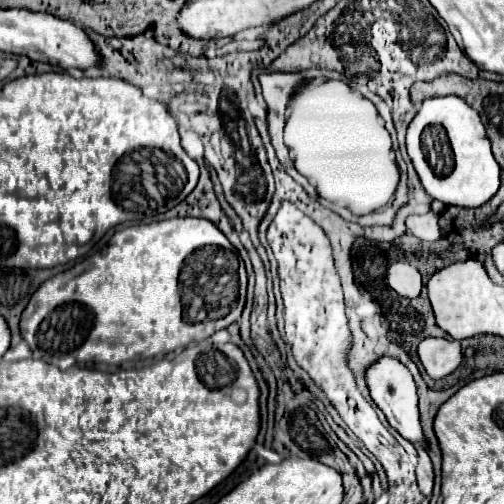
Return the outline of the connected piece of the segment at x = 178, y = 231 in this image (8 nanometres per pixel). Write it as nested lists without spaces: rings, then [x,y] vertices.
[[[171,218],[129,226],[115,232],[103,252],[39,286],[23,310],[21,336],[33,348],[33,358],[49,364],[61,356],[121,364],[165,355],[237,320],[229,314],[233,294],[225,294],[225,274],[243,272],[243,266],[239,252],[211,220]]]

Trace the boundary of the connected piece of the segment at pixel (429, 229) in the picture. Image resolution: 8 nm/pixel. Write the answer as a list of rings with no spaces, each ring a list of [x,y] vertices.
[[[433,212],[425,214],[425,216],[409,216],[407,218],[407,230],[425,242],[437,242],[441,238],[439,216],[435,216]]]

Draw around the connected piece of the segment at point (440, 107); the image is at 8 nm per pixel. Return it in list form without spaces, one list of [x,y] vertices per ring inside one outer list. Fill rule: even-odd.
[[[455,96],[429,98],[407,128],[407,154],[421,178],[425,192],[445,206],[479,208],[499,190],[501,170],[493,158],[479,114]]]

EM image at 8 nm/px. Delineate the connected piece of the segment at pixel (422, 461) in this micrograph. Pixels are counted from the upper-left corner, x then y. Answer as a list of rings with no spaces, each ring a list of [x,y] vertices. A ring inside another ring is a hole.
[[[417,448],[419,452],[419,462],[417,462],[417,484],[419,484],[419,490],[423,496],[431,496],[433,494],[433,480],[435,480],[435,474],[433,474],[433,464],[431,464],[431,458],[425,450]]]

